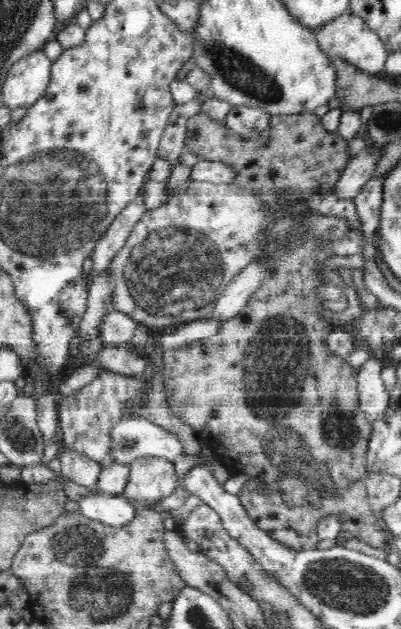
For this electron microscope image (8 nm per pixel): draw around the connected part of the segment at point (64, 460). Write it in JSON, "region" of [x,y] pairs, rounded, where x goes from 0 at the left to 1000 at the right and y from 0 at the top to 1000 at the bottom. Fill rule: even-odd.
{"region":[[[165,709],[142,728],[152,739],[150,754],[209,774],[227,776],[247,763],[247,755],[257,747],[257,741],[242,733],[182,719]]]}

